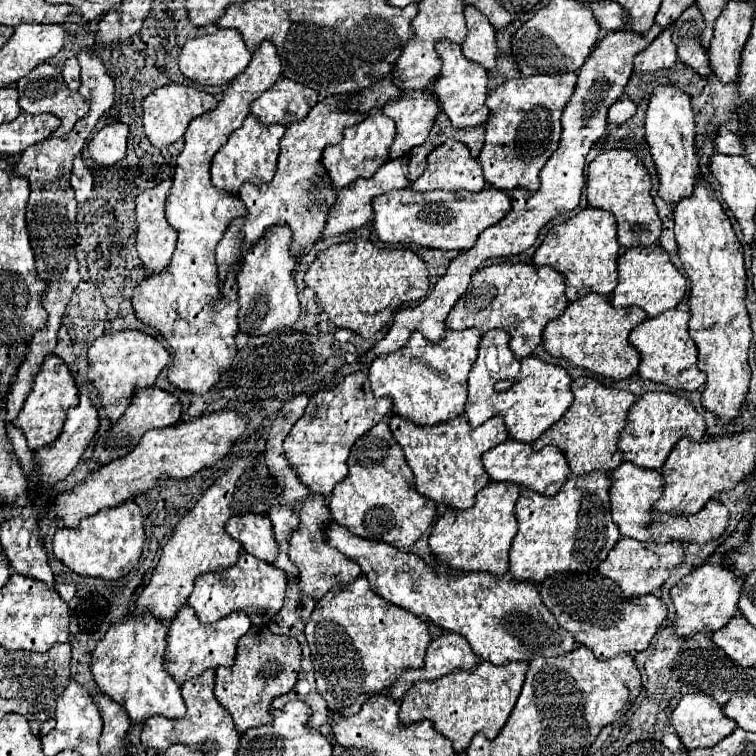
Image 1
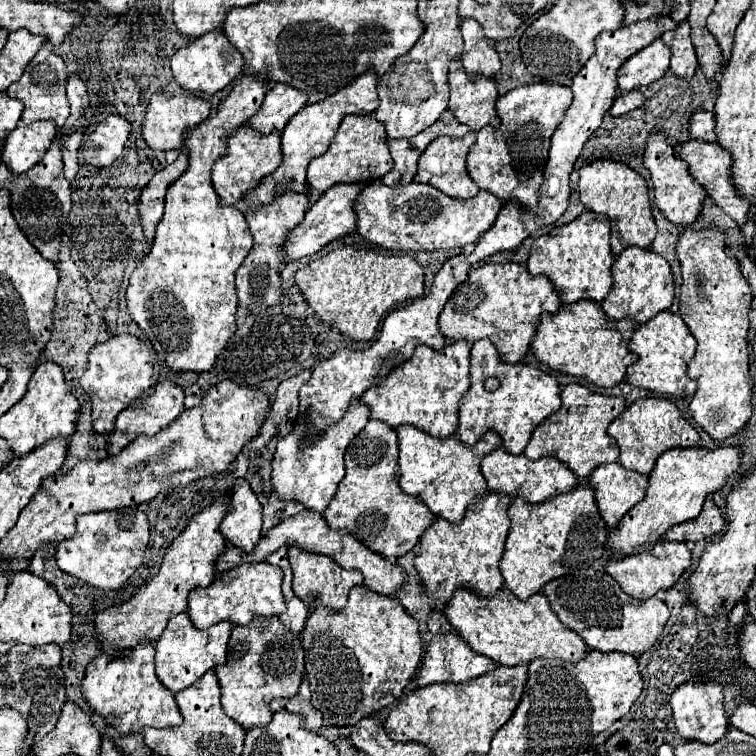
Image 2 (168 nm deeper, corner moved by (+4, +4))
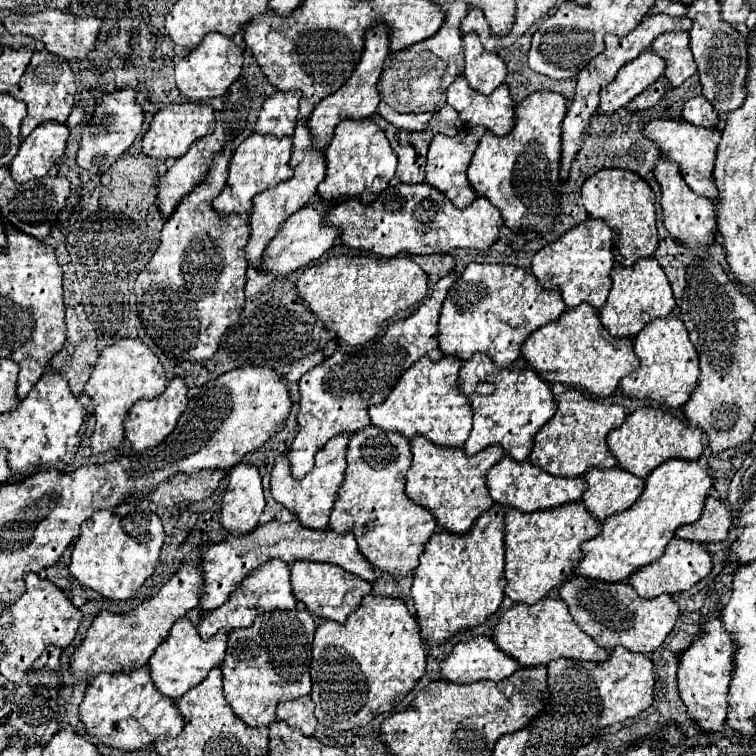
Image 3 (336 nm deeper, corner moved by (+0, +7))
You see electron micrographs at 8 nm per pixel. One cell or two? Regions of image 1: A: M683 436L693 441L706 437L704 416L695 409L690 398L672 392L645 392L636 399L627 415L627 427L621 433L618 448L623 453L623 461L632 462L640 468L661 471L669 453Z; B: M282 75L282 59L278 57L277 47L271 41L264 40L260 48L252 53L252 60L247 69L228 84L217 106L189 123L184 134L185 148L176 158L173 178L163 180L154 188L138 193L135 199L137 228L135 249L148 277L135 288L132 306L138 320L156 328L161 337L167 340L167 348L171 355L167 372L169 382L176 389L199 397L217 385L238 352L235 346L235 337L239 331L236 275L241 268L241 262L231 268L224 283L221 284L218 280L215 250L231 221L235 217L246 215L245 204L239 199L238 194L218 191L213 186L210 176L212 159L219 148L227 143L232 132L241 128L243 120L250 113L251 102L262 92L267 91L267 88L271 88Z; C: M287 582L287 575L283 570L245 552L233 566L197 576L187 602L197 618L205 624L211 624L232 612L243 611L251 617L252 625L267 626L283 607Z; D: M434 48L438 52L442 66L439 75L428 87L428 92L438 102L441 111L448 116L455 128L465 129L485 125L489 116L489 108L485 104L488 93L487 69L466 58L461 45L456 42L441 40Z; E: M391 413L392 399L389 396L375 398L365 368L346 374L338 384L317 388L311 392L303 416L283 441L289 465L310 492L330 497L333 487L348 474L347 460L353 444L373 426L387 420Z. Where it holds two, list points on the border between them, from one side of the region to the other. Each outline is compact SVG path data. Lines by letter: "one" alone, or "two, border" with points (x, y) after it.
A: one
B: two, border (172, 179), (164, 214), (177, 239), (167, 265), (159, 273), (148, 275)
C: one
D: one
E: one

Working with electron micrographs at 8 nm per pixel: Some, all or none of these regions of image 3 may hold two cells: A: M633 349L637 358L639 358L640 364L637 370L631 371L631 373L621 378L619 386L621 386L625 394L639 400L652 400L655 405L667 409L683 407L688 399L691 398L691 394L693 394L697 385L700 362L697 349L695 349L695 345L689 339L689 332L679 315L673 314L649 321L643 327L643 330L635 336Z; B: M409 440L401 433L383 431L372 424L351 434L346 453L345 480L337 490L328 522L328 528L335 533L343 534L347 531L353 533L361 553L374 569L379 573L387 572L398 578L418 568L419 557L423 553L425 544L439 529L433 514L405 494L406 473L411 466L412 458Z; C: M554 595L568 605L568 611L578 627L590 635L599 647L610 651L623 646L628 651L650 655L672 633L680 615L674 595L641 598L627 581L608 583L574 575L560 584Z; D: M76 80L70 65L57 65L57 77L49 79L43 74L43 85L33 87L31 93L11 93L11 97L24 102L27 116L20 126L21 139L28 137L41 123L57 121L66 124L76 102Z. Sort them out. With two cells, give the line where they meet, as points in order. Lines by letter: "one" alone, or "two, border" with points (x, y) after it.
A: one
B: one
C: one
D: one

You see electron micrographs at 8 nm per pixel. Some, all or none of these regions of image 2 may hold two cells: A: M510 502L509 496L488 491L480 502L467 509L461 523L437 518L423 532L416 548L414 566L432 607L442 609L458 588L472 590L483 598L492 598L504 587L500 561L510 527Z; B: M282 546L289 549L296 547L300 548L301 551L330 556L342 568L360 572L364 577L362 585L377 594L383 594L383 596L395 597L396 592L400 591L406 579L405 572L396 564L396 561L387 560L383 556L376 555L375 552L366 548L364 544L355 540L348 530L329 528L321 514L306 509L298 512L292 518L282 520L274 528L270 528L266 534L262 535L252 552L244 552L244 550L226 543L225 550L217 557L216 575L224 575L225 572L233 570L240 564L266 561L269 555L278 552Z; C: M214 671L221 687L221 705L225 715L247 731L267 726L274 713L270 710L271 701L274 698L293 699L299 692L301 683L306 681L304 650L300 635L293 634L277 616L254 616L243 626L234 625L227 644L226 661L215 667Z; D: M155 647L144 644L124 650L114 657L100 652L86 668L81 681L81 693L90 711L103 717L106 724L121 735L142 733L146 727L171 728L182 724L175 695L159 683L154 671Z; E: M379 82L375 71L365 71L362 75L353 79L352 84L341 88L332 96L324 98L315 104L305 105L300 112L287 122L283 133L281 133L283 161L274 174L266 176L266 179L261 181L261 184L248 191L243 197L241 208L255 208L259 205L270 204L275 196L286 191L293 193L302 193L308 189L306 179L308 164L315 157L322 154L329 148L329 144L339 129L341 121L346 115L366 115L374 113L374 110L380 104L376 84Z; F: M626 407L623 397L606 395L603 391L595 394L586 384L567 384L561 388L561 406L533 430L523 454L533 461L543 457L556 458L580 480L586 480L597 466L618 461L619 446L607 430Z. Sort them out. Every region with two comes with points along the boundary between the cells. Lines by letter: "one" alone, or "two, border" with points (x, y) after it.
A: one
B: one
C: one
D: one
E: one
F: one

